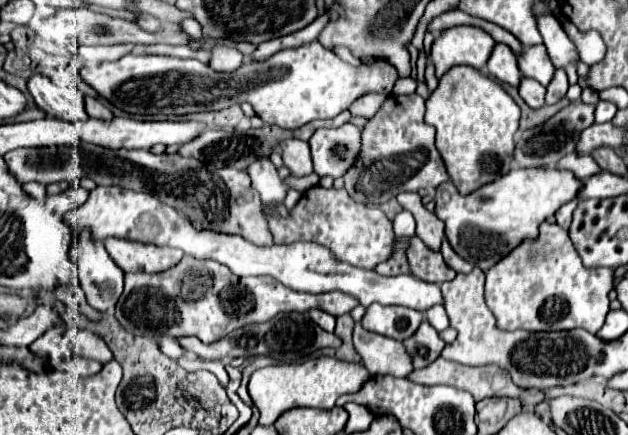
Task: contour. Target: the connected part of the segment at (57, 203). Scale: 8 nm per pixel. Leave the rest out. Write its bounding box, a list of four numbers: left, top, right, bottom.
[43,187,89,215]

